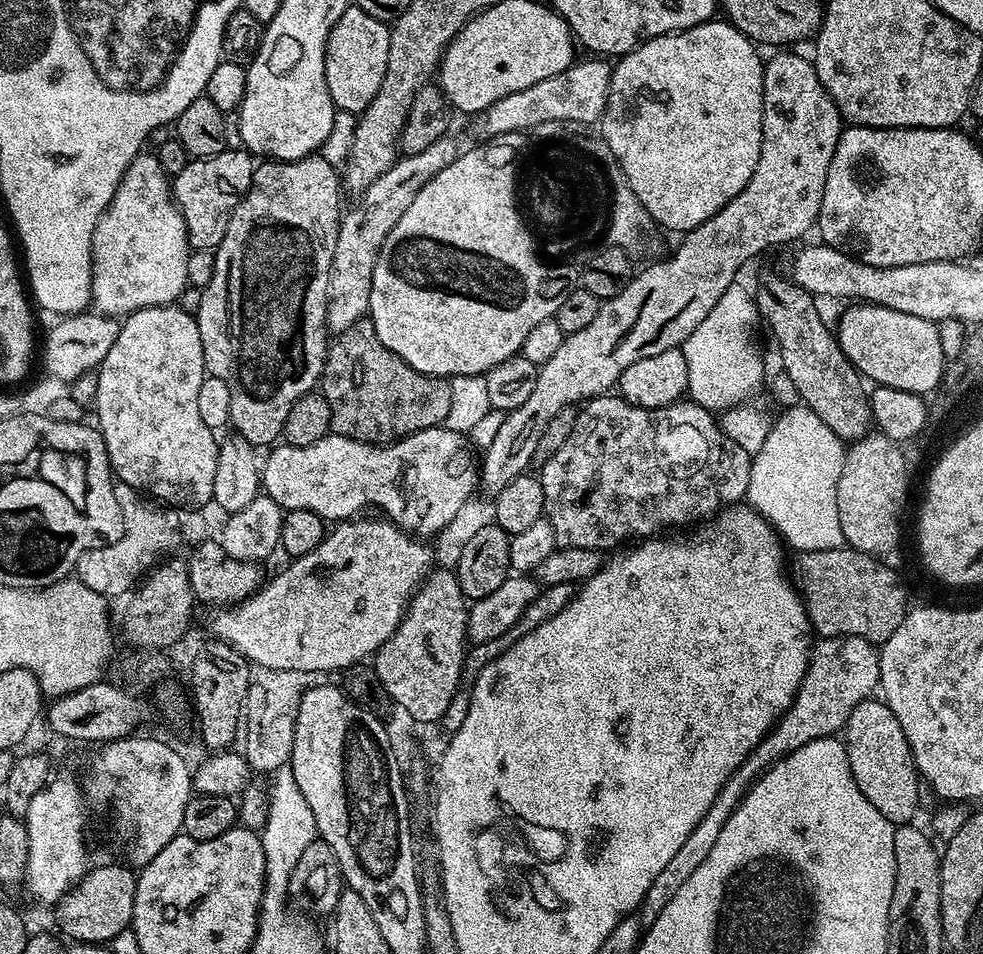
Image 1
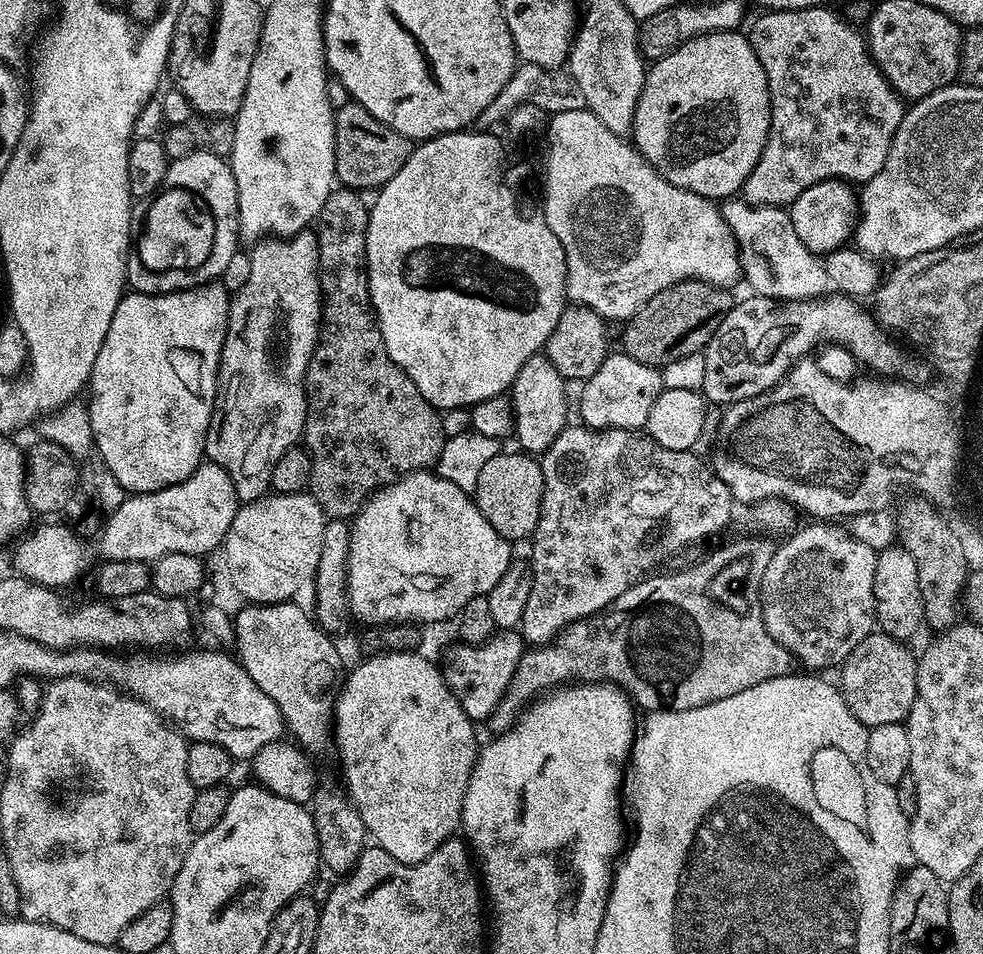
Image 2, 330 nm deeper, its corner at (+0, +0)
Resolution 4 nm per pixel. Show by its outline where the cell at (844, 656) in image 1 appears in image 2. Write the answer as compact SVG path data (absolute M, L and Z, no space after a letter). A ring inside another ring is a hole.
M873 630L866 638L862 638L862 642L858 642L858 646L854 646L854 650L842 661L844 673L841 674L839 683L842 685L844 701L854 718L858 718L858 722L862 722L865 728L871 729L887 723L904 724L907 721L916 697L917 662L917 657L914 652L912 656L908 647L907 643L890 638L885 632Z

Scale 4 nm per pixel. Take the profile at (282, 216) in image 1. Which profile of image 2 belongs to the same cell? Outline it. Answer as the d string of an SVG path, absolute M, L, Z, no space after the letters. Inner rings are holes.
M305 230L296 236L287 238L265 238L255 245L252 257L248 260L248 277L244 280L244 285L240 289L235 289L231 297L232 305L228 315L228 325L226 326L226 338L222 346L220 355L220 373L216 375L216 405L212 411L212 421L206 434L204 443L205 457L211 463L217 464L229 475L230 481L237 491L237 498L240 502L256 500L269 491L272 482L272 471L274 462L282 458L282 454L287 448L293 447L301 439L304 430L304 419L306 418L306 394L304 393L304 379L310 358L314 354L316 339L320 333L320 309L322 307L322 297L320 295L320 278L318 275L318 246L316 245L315 231Z

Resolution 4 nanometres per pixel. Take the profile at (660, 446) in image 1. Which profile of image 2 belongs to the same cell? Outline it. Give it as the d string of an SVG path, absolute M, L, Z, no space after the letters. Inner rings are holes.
M569 426L562 430L562 434L558 434L558 438L554 438L554 442L550 442L550 446L539 457L540 469L544 475L542 510L536 531L530 537L532 585L530 586L530 598L526 598L526 610L522 614L522 622L518 629L520 635L529 645L551 644L560 633L567 630L574 622L584 620L587 616L593 616L595 612L601 612L614 598L618 598L618 594L626 594L626 590L630 590L630 586L640 583L653 570L659 569L661 567L659 564L667 556L672 556L675 552L680 552L683 548L688 548L691 544L696 544L699 540L704 540L707 536L722 531L731 522L734 501L730 490L722 482L722 478L718 478L712 473L711 467L705 461L703 464L696 455L695 451L666 450L666 446L658 446L658 442L654 442L651 436L631 428Z

